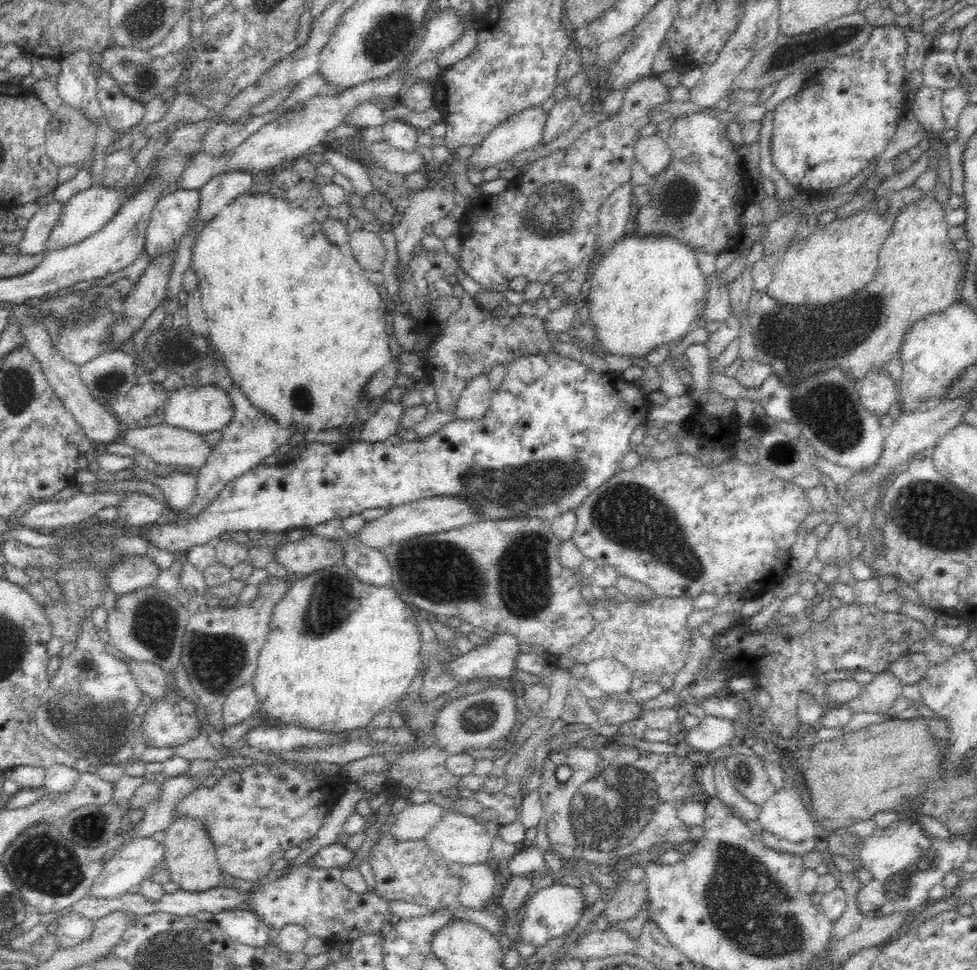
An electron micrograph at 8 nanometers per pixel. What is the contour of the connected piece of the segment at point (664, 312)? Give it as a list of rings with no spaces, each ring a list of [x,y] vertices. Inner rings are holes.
[[[626,234],[613,244],[594,268],[591,276],[589,322],[595,326],[595,338],[608,353],[638,356],[642,359],[652,349],[669,345],[687,334],[694,319],[701,316],[707,299],[707,277],[697,261],[697,251],[671,234]]]

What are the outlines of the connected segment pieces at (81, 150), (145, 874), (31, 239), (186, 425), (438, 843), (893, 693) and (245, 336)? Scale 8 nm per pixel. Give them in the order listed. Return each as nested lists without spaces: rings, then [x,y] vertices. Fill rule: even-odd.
[[[63,103],[45,130],[45,154],[58,167],[91,161],[97,128],[88,123],[80,109]]]
[[[151,837],[133,838],[126,846],[112,854],[112,859],[105,864],[96,881],[88,889],[87,897],[94,896],[99,900],[112,900],[130,890],[136,890],[144,880],[152,876],[155,867],[163,860],[164,854],[163,844],[159,844]]]
[[[54,201],[39,208],[28,220],[25,229],[21,232],[22,238],[12,250],[23,255],[42,253],[44,242],[48,238],[52,226],[56,224],[64,205],[65,203]]]
[[[184,386],[172,391],[164,407],[164,423],[174,428],[182,428],[202,435],[222,431],[234,415],[234,406],[229,395],[216,386]]]
[[[449,811],[444,813],[436,828],[428,832],[425,842],[432,852],[446,861],[470,866],[470,864],[485,864],[491,857],[493,838],[492,834],[486,830],[485,823],[475,822],[471,816]]]
[[[882,671],[875,673],[875,679],[870,684],[865,685],[863,691],[856,698],[849,700],[846,707],[852,714],[861,712],[884,714],[890,711],[899,696],[901,696],[901,686],[898,678],[888,671]]]
[[[242,192],[224,207],[217,209],[214,216],[206,220],[198,231],[190,267],[198,277],[197,289],[200,291],[201,305],[207,316],[209,332],[207,337],[209,341],[212,340],[216,350],[224,356],[226,360],[224,364],[228,366],[228,373],[234,385],[244,393],[251,404],[273,417],[282,427],[294,425],[296,431],[304,433],[309,430],[346,433],[354,422],[363,422],[362,417],[369,411],[371,400],[367,400],[363,394],[369,379],[384,366],[392,364],[386,332],[385,303],[367,272],[358,264],[356,270],[352,270],[352,266],[354,266],[352,254],[345,255],[338,245],[328,240],[322,230],[321,222],[312,217],[310,212],[304,212],[302,208],[290,204],[284,197],[274,197],[269,192]]]

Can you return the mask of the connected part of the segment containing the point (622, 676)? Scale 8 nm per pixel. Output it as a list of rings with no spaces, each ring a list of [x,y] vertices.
[[[600,658],[600,660],[587,662],[585,674],[608,694],[628,692],[633,679],[631,670],[616,660],[610,660],[610,658]]]

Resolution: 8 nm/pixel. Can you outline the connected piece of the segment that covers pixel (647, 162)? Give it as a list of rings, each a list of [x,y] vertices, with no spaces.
[[[659,134],[635,141],[635,162],[648,177],[660,174],[672,162],[672,148]]]

